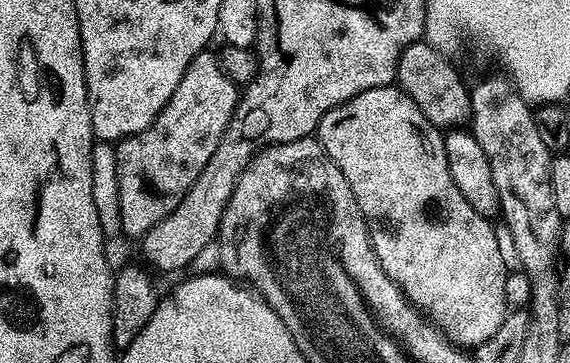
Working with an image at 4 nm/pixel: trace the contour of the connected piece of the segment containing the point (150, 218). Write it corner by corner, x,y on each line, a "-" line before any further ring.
206,48
191,60
179,88
143,132
116,143
121,220
126,227
144,232
163,220
195,184
211,160
237,106
239,87
223,72
216,53

